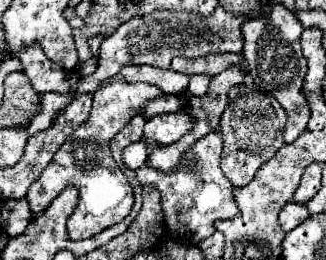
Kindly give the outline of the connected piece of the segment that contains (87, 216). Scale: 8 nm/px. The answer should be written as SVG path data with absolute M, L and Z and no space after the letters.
M112 81L98 87L98 91L94 93L94 105L90 117L64 141L60 151L54 155L52 163L30 185L26 193L30 211L42 213L64 187L74 185L78 189L79 200L67 222L70 239L75 241L88 239L104 231L106 227L120 223L130 213L134 195L128 179L112 159L108 143L138 113L138 109L148 99L156 99L158 95L162 95L162 91L158 91L158 87L150 87L148 83Z

